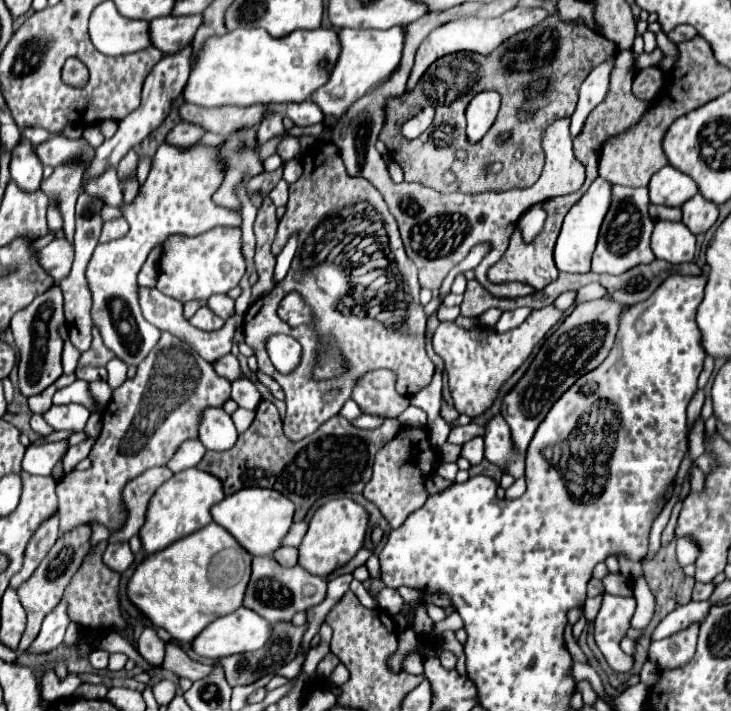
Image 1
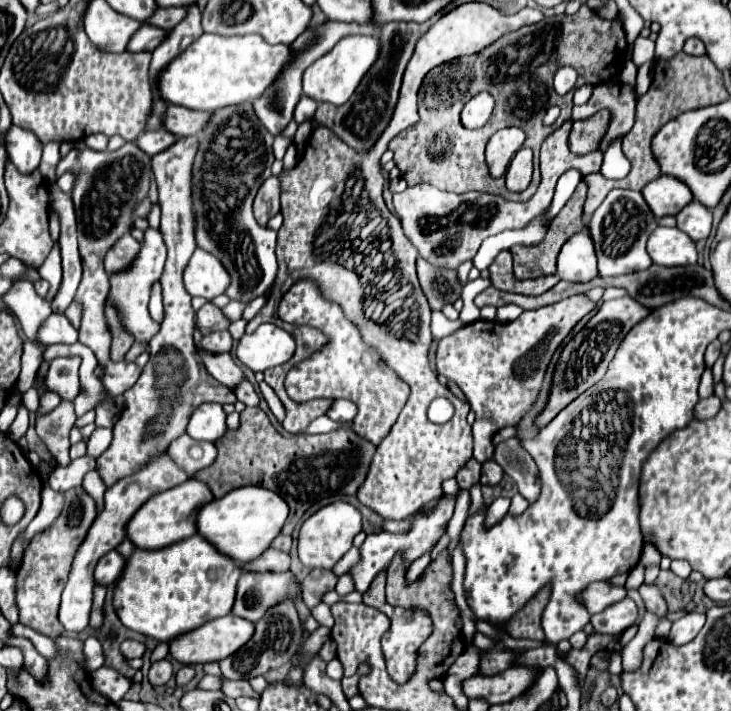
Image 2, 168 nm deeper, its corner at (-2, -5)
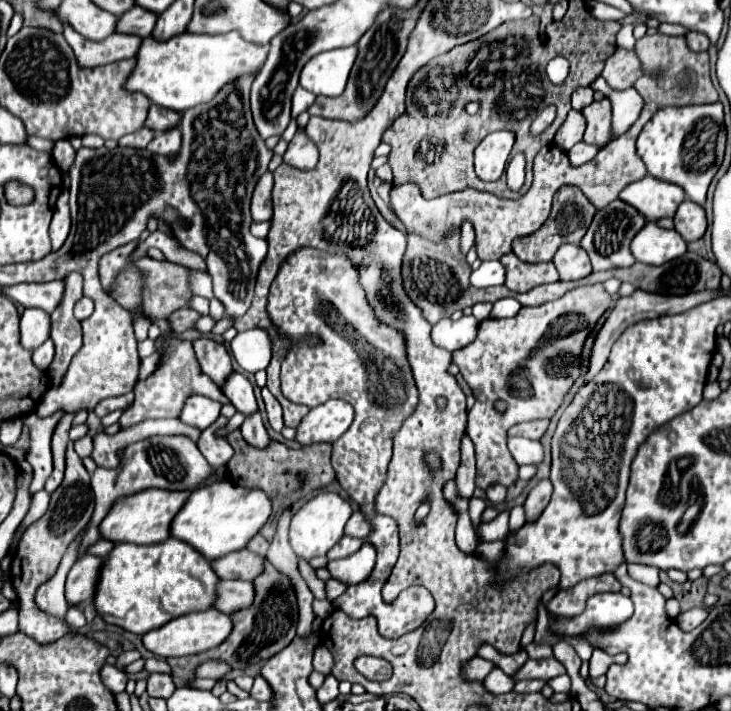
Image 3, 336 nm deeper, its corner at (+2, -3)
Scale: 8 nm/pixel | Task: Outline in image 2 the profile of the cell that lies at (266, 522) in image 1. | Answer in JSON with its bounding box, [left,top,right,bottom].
[197,487,287,563]

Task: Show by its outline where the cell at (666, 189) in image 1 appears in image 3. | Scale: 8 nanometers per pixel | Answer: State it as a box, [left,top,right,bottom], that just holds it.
[619,175,685,221]

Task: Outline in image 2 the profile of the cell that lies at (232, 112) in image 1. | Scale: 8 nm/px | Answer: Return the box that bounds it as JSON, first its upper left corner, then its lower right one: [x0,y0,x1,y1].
[163,105,211,139]

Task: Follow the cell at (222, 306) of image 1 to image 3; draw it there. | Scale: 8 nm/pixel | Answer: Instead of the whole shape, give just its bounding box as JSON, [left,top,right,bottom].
[169,307,201,333]

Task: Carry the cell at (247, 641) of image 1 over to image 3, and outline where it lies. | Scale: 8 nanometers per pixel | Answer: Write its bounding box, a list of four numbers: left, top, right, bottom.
[143,609,231,657]

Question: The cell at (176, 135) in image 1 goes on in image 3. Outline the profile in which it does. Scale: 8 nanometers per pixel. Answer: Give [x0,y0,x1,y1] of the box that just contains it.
[117,127,155,149]

